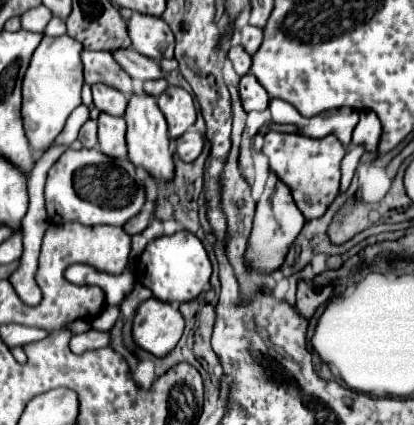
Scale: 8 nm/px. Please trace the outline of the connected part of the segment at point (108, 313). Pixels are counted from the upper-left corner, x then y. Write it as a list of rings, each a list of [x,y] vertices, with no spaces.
[[[118,306],[105,307],[102,313],[91,320],[91,327],[99,331],[109,331],[120,314]]]

